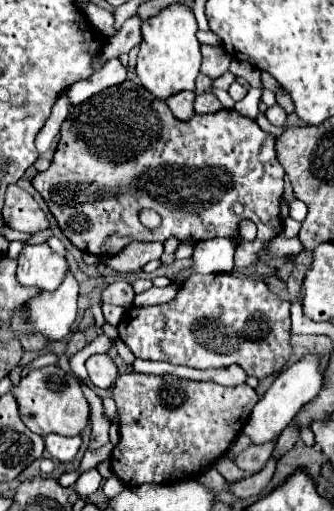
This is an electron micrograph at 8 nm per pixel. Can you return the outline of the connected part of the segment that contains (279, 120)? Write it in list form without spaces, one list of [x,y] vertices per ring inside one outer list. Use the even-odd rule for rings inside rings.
[[[279,105],[269,107],[265,115],[267,115],[267,119],[269,119],[271,125],[275,125],[275,127],[283,127],[283,125],[285,125],[285,117],[287,117],[287,113],[285,113]]]

